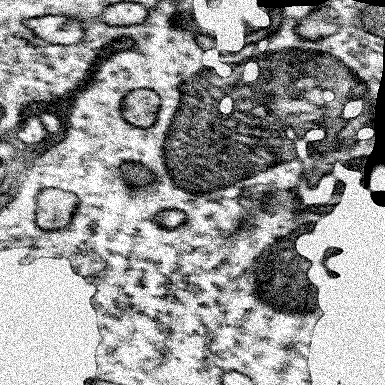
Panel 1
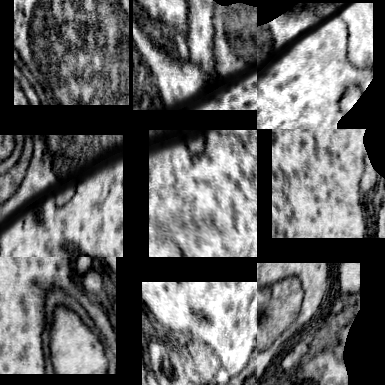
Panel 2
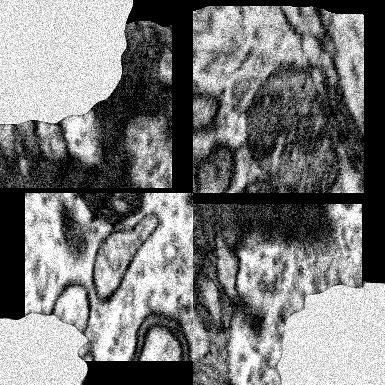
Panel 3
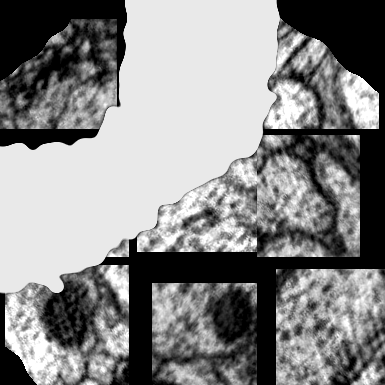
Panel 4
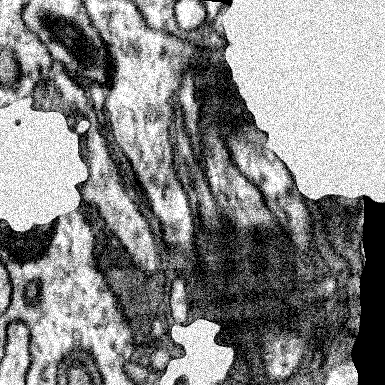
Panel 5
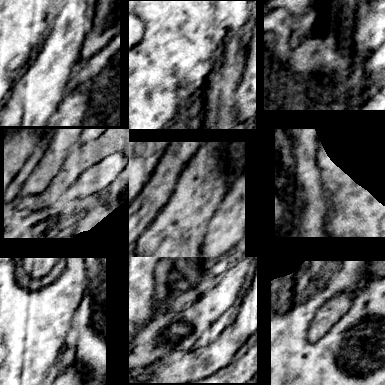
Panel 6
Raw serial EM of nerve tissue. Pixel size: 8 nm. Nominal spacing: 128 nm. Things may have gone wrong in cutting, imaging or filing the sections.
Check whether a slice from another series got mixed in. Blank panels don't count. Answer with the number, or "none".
4

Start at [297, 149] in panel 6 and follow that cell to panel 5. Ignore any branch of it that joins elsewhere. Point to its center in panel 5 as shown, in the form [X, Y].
[59, 17]

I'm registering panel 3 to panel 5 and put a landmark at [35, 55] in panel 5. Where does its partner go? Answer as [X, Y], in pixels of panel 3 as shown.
[285, 60]

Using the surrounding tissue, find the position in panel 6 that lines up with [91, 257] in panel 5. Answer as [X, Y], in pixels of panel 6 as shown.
[229, 39]

